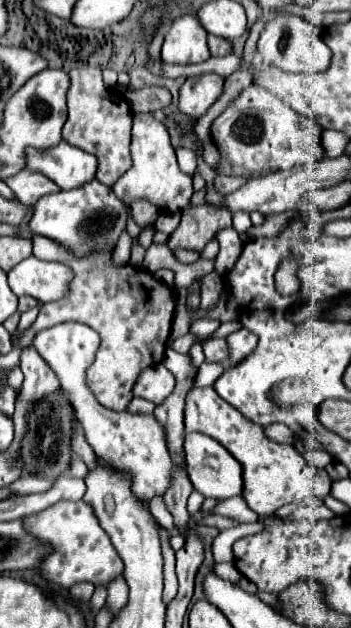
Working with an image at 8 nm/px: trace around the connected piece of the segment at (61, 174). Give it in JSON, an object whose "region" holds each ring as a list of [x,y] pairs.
{"region":[[[63,140],[59,146],[51,150],[31,152],[31,160],[27,160],[27,170],[43,172],[61,190],[73,190],[95,180],[97,164],[95,156]]]}

